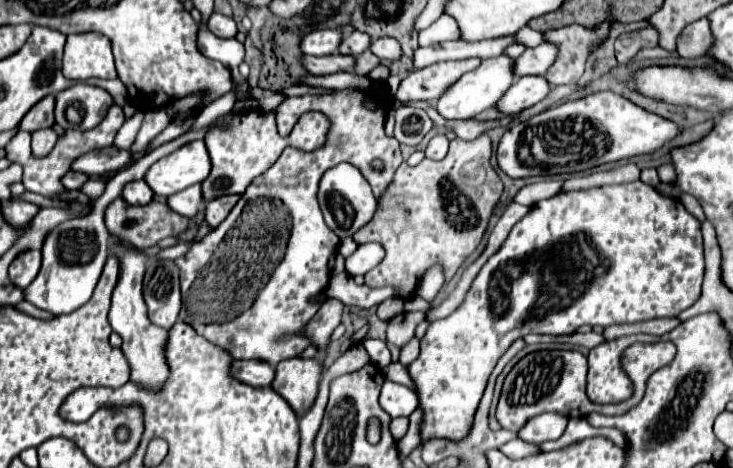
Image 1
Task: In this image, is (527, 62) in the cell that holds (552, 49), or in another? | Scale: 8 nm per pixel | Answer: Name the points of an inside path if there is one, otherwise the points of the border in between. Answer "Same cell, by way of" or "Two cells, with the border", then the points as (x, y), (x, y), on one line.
Same cell, by way of (535, 62)

